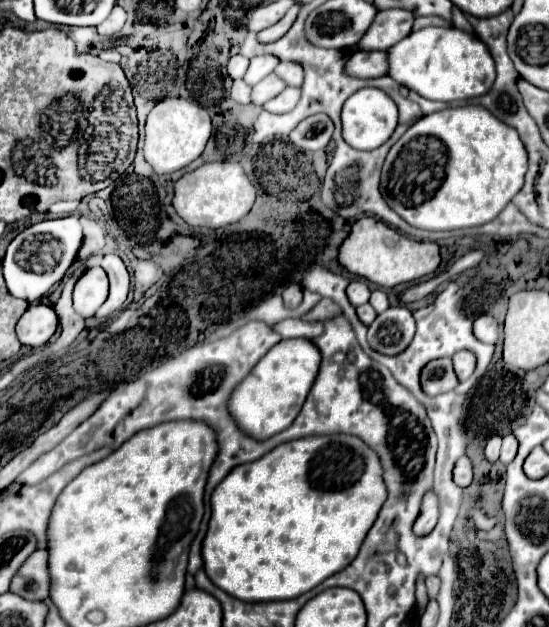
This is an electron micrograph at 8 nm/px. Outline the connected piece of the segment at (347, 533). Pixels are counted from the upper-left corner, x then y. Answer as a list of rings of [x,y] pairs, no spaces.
[[[334,434],[280,444],[256,462],[236,466],[212,492],[212,516],[202,540],[204,570],[218,588],[244,602],[298,598],[354,560],[384,500],[380,460],[360,438]]]

